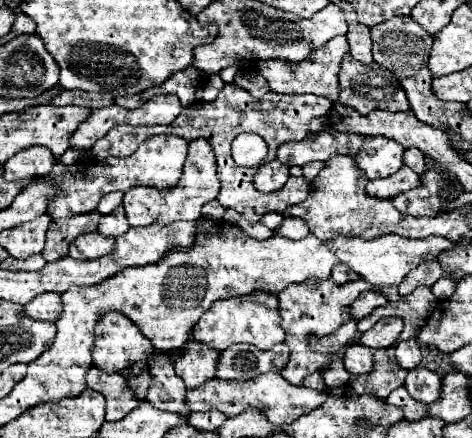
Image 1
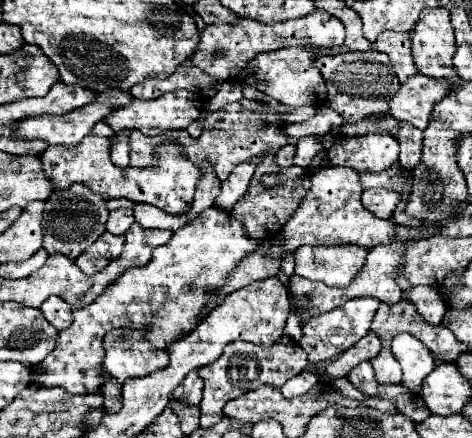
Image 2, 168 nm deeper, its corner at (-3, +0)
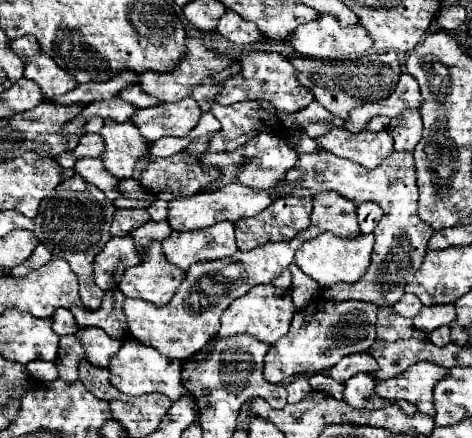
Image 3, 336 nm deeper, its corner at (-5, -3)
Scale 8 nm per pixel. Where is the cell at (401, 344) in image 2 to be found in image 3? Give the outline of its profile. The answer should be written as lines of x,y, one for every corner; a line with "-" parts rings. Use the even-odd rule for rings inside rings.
421,360
409,366
395,380
385,380
375,384
375,392
387,400
407,400
417,406
419,412
435,416
433,408
433,388
447,374
445,368

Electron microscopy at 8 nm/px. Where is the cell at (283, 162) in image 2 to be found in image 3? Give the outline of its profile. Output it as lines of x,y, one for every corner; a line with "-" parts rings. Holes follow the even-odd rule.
259,134
257,140
249,140
247,146
239,148
239,152
233,154
209,154
203,158
205,166
219,166
223,170
223,178
209,182
205,188
219,188
221,184
229,184
229,182
239,182
243,186
255,188
255,190
269,190
273,188
279,180
285,178
285,172
289,172
289,168
293,168
293,164
297,162
297,150
289,148
285,140
279,140
277,136
271,134

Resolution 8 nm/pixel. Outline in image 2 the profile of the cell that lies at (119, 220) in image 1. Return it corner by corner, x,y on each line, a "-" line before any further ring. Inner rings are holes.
115,209
109,213
109,221
107,221
107,231
113,235
123,235
131,223
133,223
133,209

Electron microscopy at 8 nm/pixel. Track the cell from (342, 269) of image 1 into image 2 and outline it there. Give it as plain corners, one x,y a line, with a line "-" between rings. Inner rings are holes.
303,245
295,251
295,273
325,285
347,285
363,267
369,249
359,245

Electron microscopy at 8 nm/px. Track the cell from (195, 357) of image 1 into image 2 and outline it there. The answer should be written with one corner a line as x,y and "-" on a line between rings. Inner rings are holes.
189,373
179,387
173,389
171,397
185,403
185,405
199,405
203,391
203,381
199,381
199,373

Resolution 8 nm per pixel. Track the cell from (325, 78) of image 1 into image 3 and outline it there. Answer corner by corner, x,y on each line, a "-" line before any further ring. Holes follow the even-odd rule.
247,50
247,52
241,54
237,64
241,64
241,72
237,76
229,76
229,80
225,80
223,90
217,96
217,104
229,106
229,104
235,104
235,102
241,102
241,100
265,98
275,106
277,114
283,116
283,114
289,114
289,112
297,112
297,110
309,106
315,100
313,92
309,92
309,88
299,84
297,74
293,70
293,64
283,54

